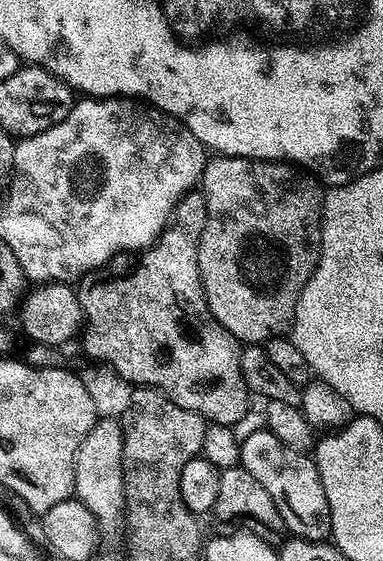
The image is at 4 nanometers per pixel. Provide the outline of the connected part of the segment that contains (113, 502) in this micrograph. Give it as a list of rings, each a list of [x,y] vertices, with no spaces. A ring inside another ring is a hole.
[[[97,417],[94,428],[86,432],[86,440],[76,453],[74,468],[75,497],[96,517],[99,533],[108,542],[121,541],[126,526],[124,512],[124,469],[122,468],[122,448],[124,428],[119,417]]]

